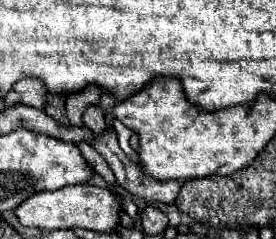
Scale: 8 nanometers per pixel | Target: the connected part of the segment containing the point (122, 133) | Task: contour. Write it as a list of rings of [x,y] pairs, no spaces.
[[[113,123],[112,126],[114,127],[114,130],[116,131],[117,137],[118,137],[118,143],[122,150],[126,153],[128,158],[135,164],[139,164],[138,156],[135,152],[135,150],[130,146],[129,140],[132,134],[134,133],[132,130],[127,128],[122,123]]]

